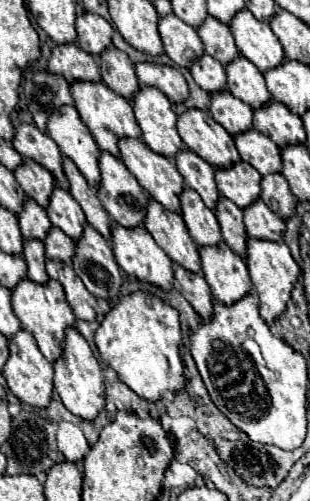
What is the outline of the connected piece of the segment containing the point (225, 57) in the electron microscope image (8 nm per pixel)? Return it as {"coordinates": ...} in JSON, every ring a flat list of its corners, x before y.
{"coordinates":[[209,16,197,28,197,34,199,34,201,42,205,44,205,52,209,56,213,56,215,60,219,60,223,66,227,66,229,62,233,62,239,56,239,50,235,46,235,40,233,40,229,26,221,24,217,18]]}

